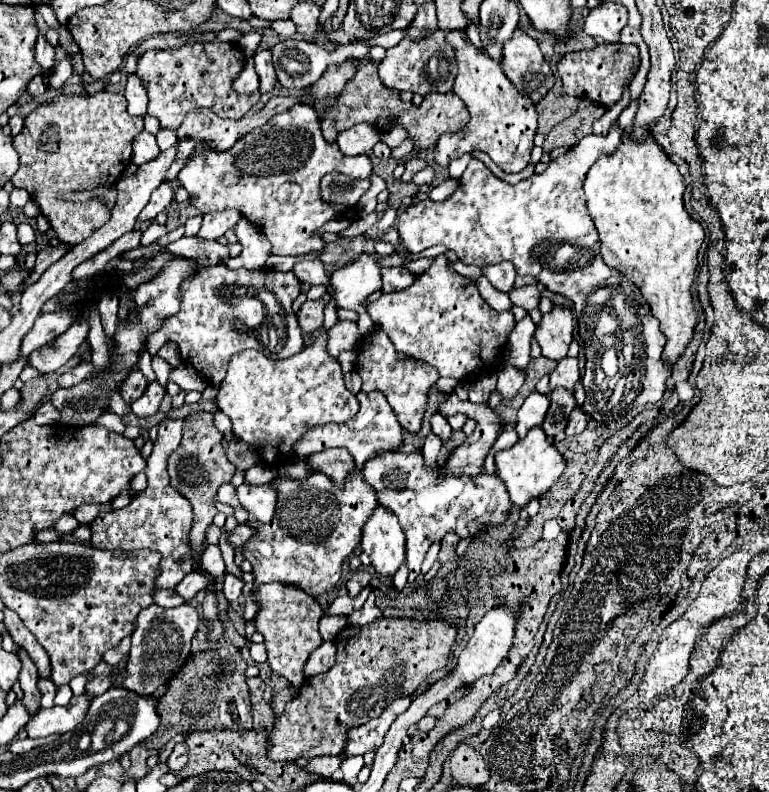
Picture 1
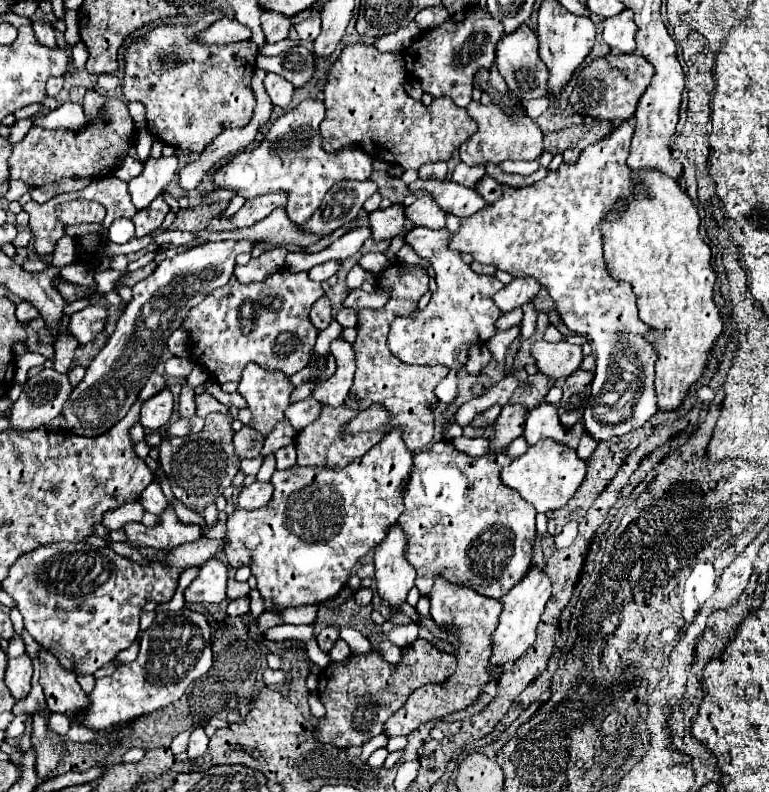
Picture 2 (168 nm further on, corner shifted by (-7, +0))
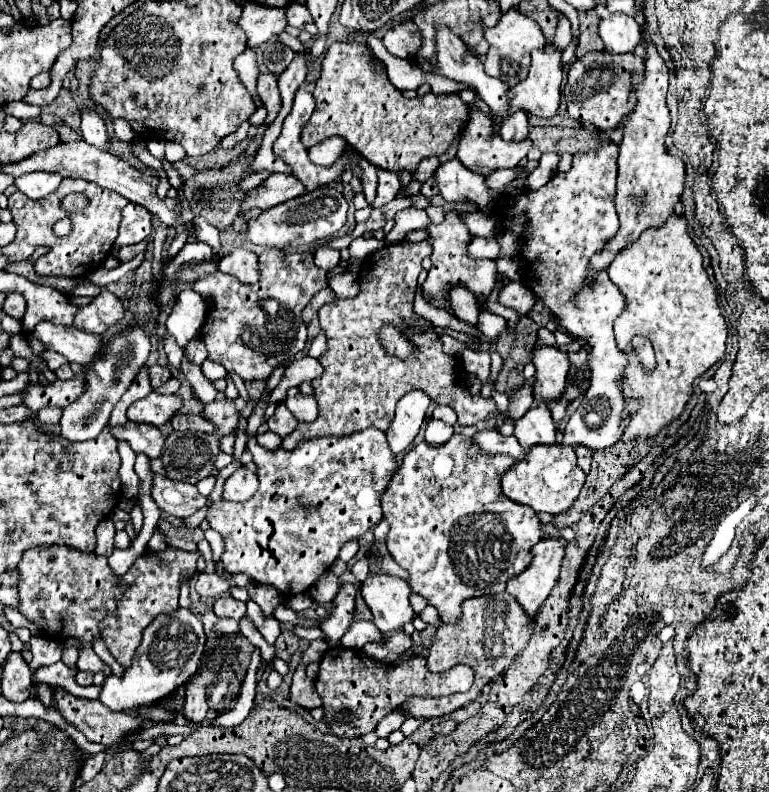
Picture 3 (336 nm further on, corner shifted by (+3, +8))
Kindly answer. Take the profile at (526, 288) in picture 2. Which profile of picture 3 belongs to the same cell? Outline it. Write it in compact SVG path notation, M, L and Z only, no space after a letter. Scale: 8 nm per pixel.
M506 282L498 294L498 302L520 314L528 314L536 302L536 296L522 282Z

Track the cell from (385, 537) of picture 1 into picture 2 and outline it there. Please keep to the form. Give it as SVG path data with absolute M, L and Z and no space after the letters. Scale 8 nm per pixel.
M396 524L390 528L390 536L386 536L386 540L382 540L374 552L376 592L394 610L400 610L400 606L406 602L406 596L414 588L416 580L416 572L404 558L404 550L406 534Z

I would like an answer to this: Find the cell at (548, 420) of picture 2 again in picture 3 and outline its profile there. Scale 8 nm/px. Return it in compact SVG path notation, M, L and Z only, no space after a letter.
M538 404L530 408L520 420L516 420L514 436L518 438L524 450L528 450L534 444L552 444L556 440L556 426L552 422L548 406Z

